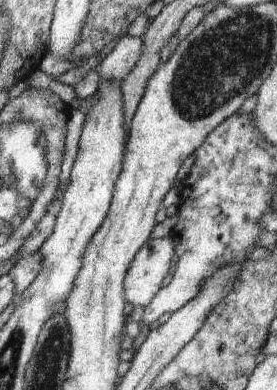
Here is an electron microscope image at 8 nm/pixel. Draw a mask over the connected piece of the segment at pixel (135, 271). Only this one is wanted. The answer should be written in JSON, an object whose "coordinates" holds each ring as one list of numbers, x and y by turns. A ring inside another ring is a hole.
{"coordinates":[[172,238,146,240,128,266,122,282,124,302,129,309,141,310,160,290,174,255]]}

